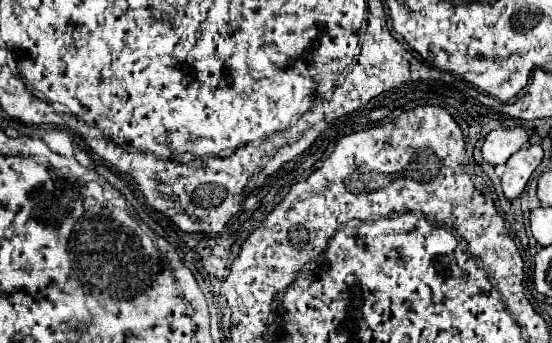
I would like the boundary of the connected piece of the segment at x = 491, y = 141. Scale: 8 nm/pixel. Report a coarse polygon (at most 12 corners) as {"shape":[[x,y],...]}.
{"shape":[[522,127],[488,133],[482,157],[490,165],[506,163],[526,147]]}

